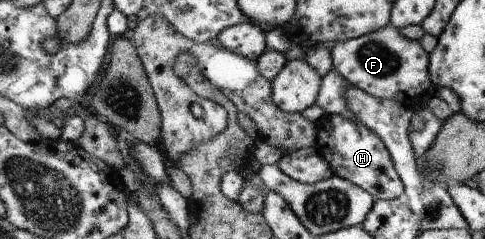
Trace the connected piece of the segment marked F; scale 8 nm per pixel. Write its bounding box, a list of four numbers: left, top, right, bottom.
[331,25,435,106]

